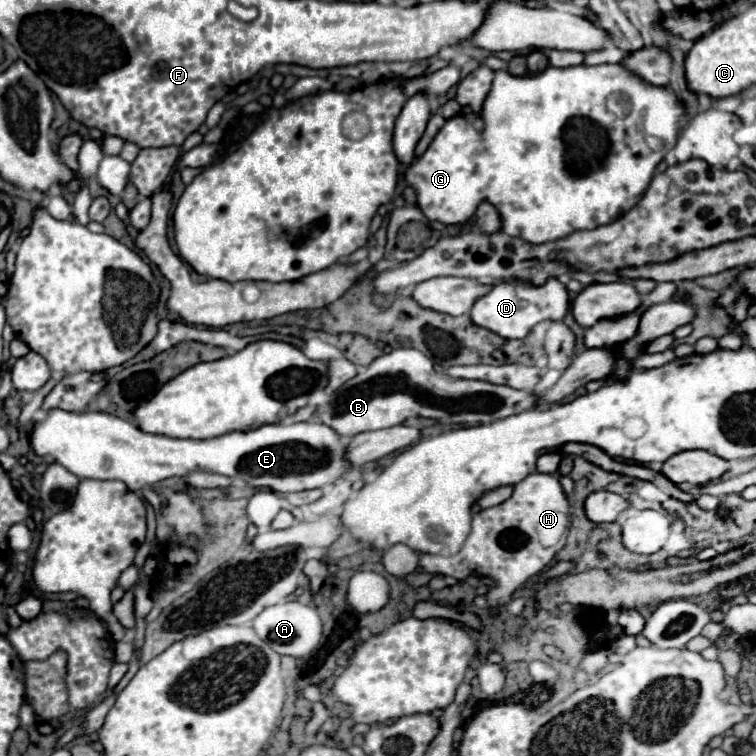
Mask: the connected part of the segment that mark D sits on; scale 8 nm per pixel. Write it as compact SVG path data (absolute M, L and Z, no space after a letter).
M548 280L544 288L516 288L516 284L498 284L474 302L470 310L470 320L476 326L500 334L502 338L524 338L528 330L538 322L562 320L568 312L568 304L568 290L558 280Z

